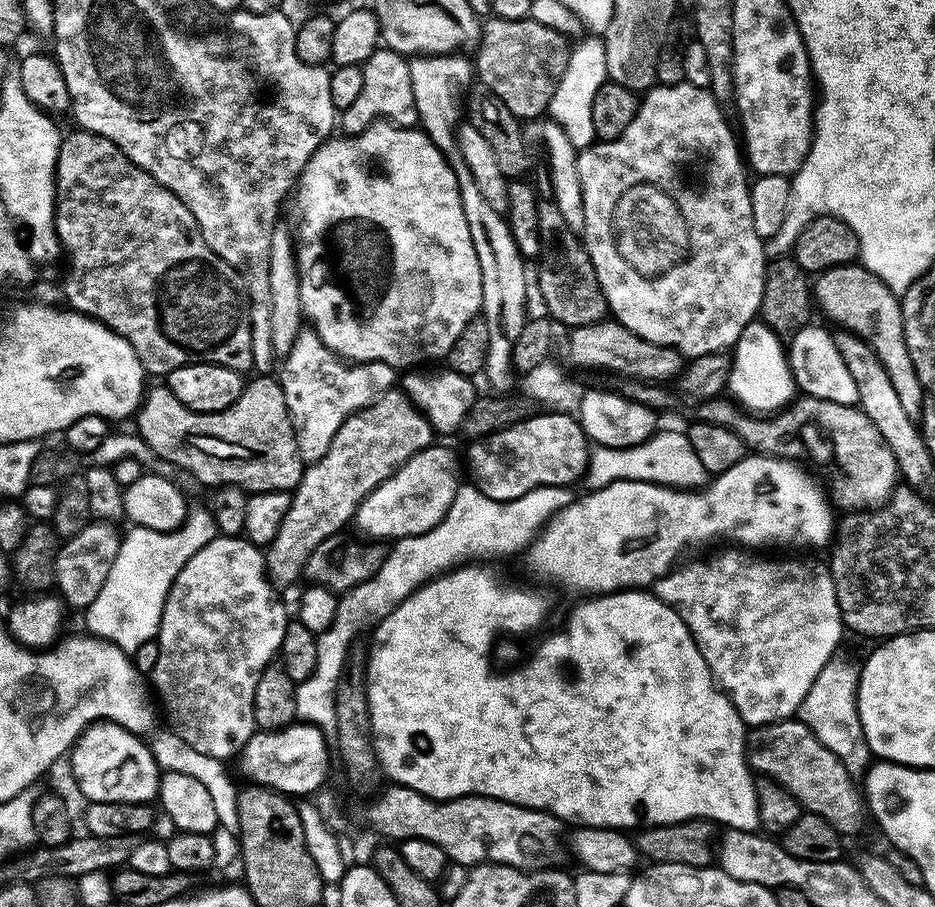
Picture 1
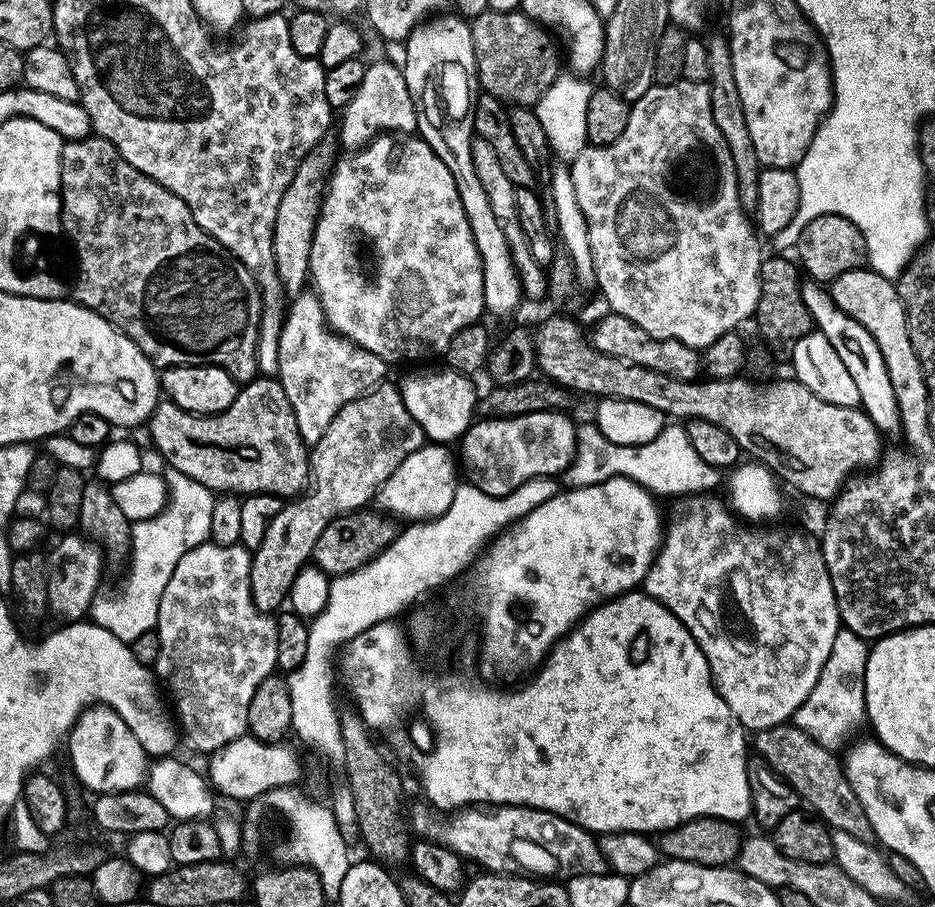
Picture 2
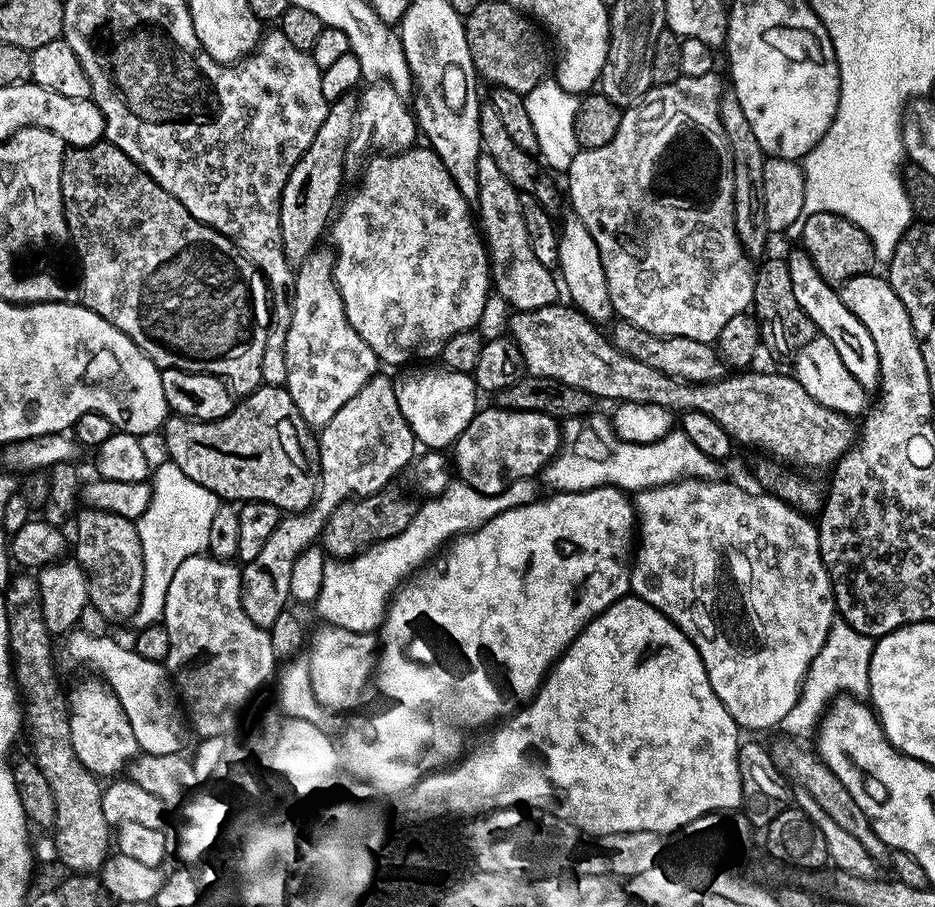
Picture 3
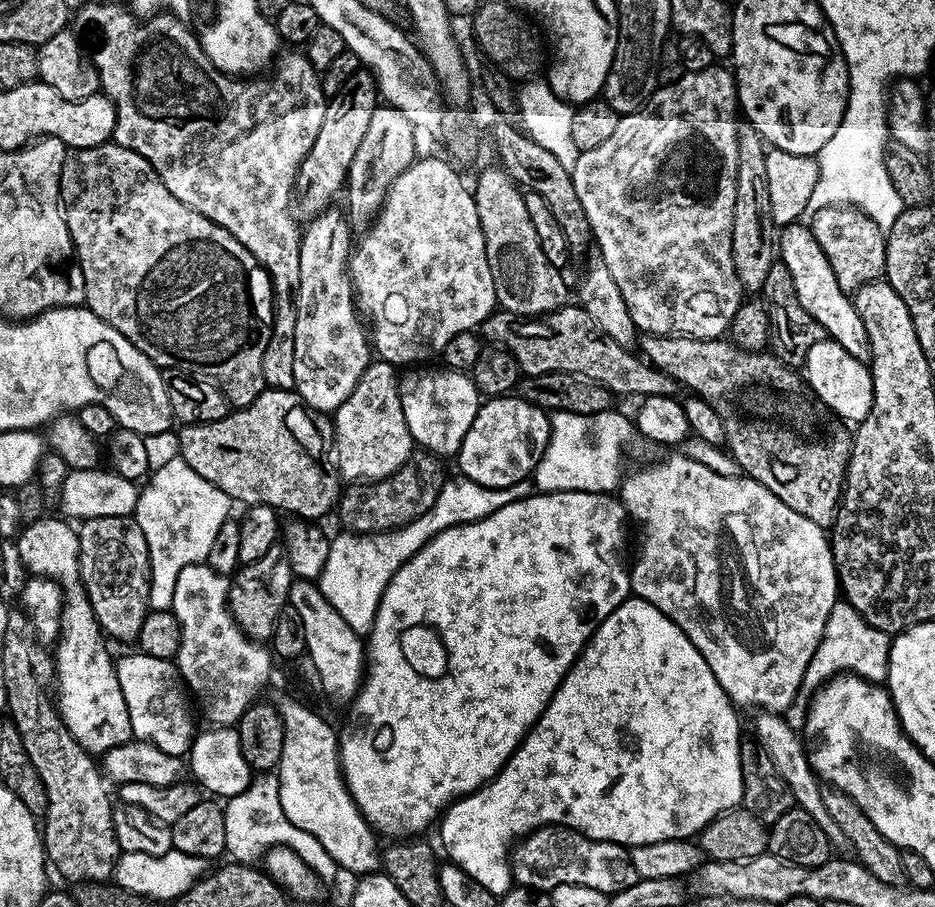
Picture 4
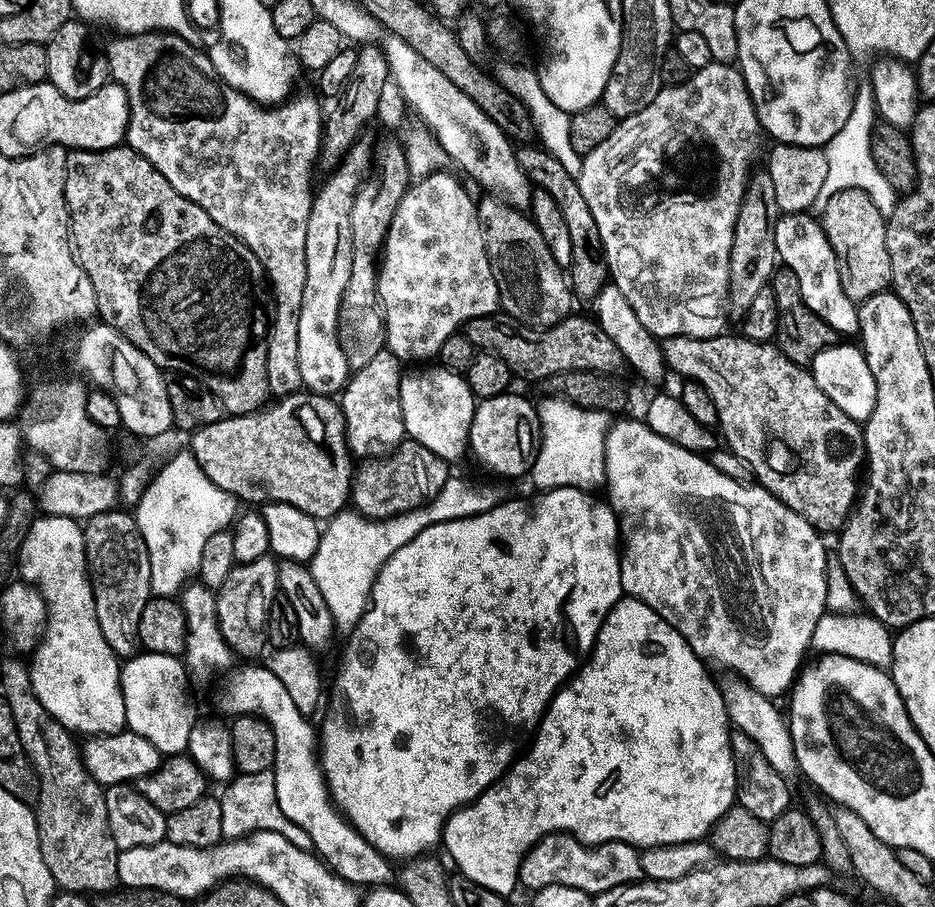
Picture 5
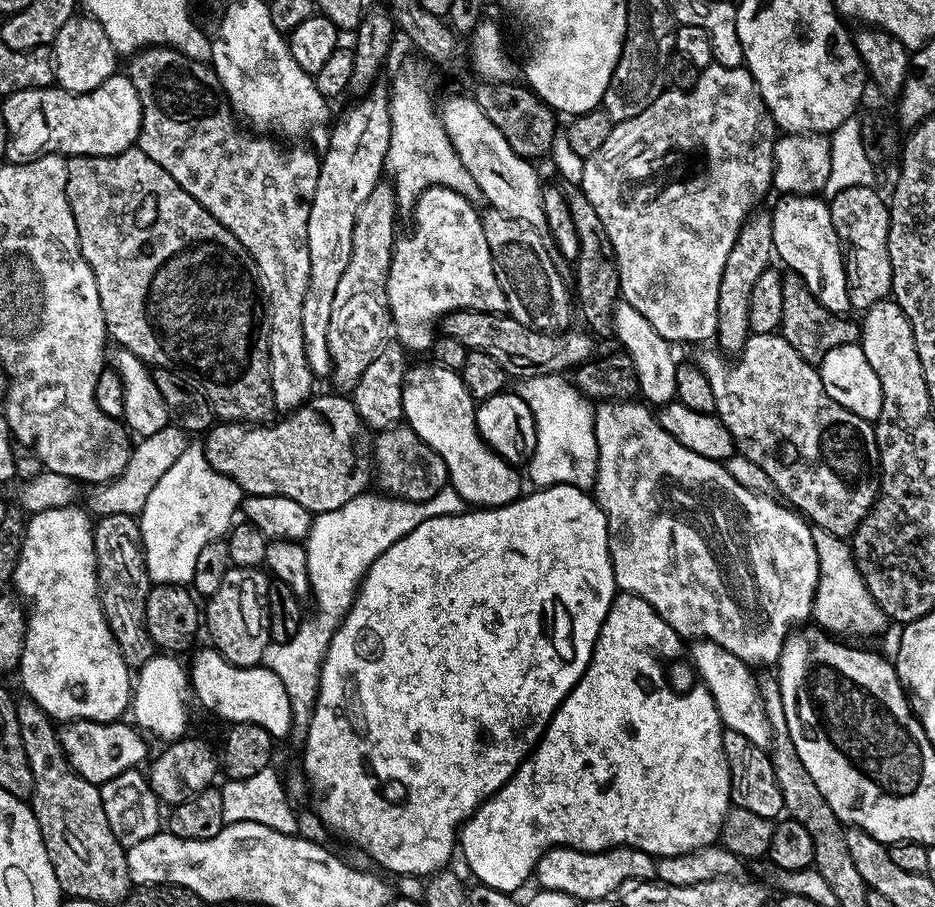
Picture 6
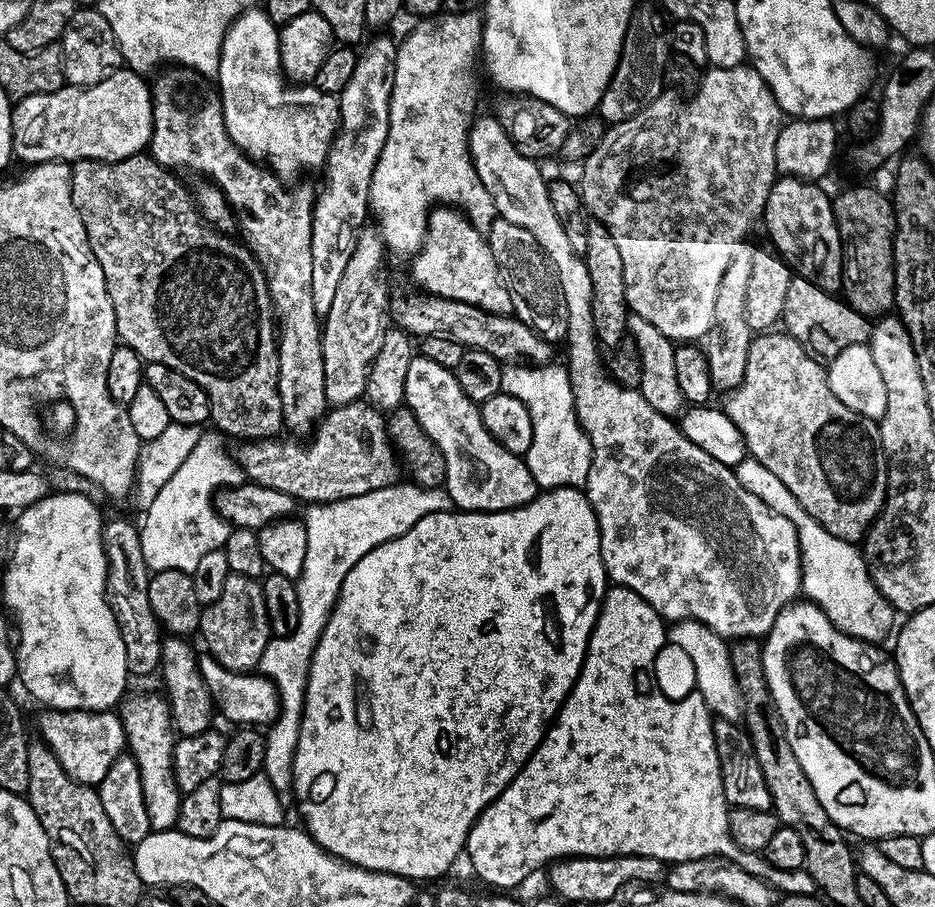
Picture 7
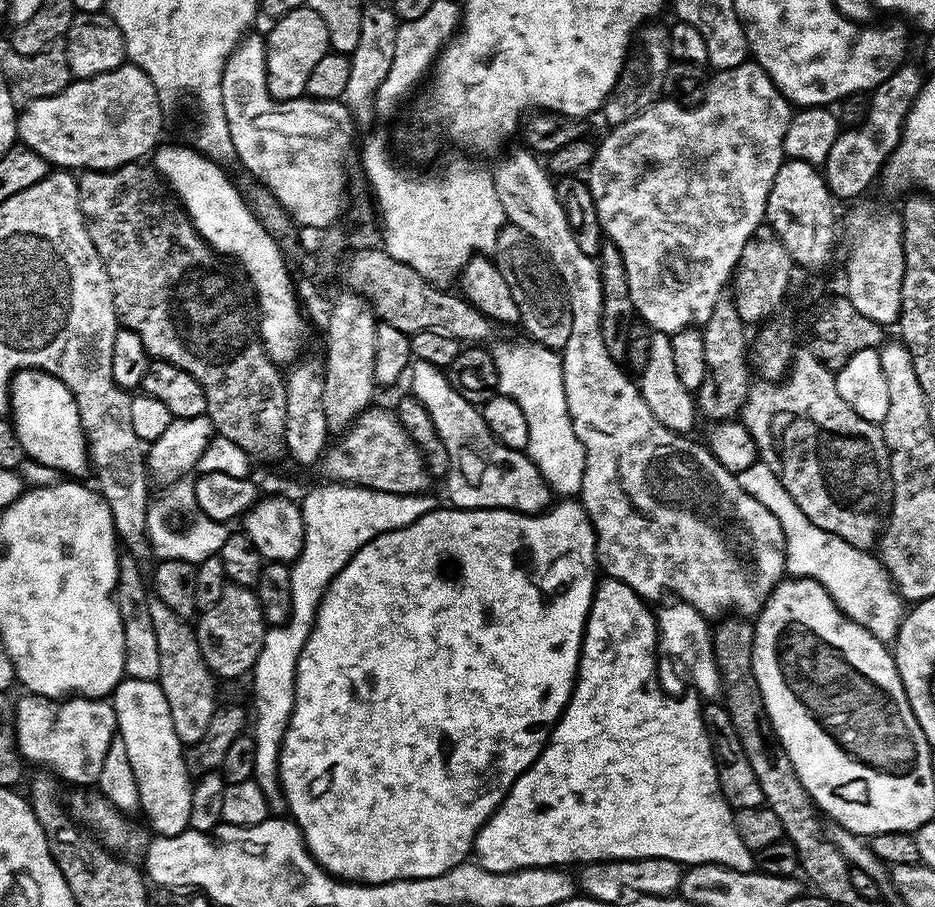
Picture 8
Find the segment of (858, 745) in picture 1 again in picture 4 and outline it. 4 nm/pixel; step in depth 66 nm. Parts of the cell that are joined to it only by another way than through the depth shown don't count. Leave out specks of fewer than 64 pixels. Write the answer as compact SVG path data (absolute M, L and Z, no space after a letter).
M838 600L834 609L830 610L823 636L819 640L810 662L807 663L795 702L784 713L787 724L797 732L803 729L812 695L815 695L816 689L827 683L833 676L851 674L870 680L872 683L885 681L888 674L890 644L889 633L871 627L847 601Z

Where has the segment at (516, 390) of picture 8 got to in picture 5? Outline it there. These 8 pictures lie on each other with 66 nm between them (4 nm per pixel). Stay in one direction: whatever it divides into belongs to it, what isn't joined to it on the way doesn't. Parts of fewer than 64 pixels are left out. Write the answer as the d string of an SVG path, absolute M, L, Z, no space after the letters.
M544 396L541 401L536 404L536 416L540 420L540 443L536 449L530 480L533 480L540 490L581 488L583 492L592 492L596 480L598 484L597 473L596 476L592 473L592 447L595 444L597 447L598 444L598 413L574 406L560 396Z

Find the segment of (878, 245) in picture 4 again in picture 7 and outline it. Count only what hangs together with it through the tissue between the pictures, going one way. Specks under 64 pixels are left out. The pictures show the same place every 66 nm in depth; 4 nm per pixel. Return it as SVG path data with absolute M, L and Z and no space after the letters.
M848 188L832 200L832 209L844 251L843 299L869 318L891 313L896 302L896 267L892 253L896 212L891 199L876 188Z

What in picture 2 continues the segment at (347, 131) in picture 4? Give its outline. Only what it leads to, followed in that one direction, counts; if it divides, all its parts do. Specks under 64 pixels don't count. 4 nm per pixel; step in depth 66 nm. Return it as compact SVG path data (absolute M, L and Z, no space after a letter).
M305 158L297 166L290 186L282 194L272 231L274 274L290 296L296 296L300 292L300 272L302 276L302 266L308 263L308 251L312 245L316 221L320 218L320 205L326 187L326 168L324 172L323 162L312 159Z

